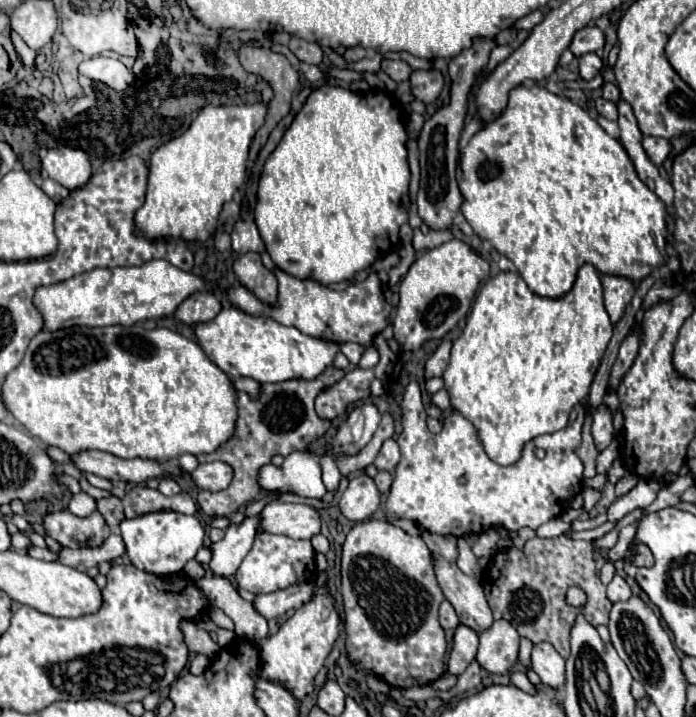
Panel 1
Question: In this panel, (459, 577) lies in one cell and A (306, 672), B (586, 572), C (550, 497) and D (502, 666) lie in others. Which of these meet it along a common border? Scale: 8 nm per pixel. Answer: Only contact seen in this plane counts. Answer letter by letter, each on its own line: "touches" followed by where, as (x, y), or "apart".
A: apart
B: touches (486, 598)
C: touches (439, 533)
D: touches (487, 628)

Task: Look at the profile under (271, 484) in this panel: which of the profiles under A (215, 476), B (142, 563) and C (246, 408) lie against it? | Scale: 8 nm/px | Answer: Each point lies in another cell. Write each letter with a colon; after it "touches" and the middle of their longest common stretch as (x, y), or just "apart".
A: apart
B: apart
C: touches (257, 477)

